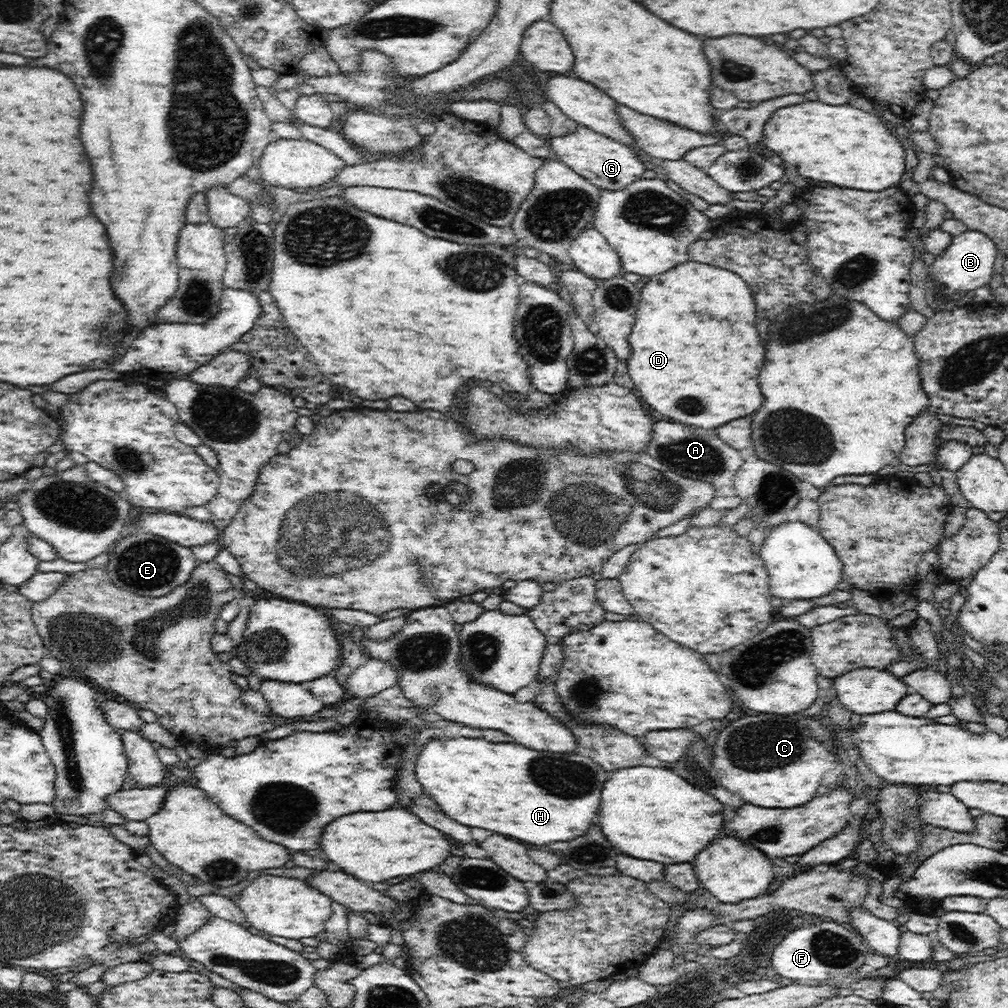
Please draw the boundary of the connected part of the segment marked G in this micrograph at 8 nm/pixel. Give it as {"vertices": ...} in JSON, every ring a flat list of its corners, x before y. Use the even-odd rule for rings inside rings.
{"vertices":[[577,123,572,134,556,135,548,138,548,145,560,162,569,166,574,172,589,180,602,190,624,190,632,182,640,180,646,172,646,165,640,161,636,151,608,135,590,130,587,126]]}

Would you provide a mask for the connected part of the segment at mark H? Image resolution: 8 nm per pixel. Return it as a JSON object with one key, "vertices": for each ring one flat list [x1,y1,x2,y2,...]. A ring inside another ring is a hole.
{"vertices":[[463,736,438,738,428,742,420,750,414,766,418,782,456,822,494,830,538,846,548,842,566,842,586,834,592,820,598,816,600,792,609,775,602,765,594,762,586,752,538,752,522,744,492,744,484,738]]}

